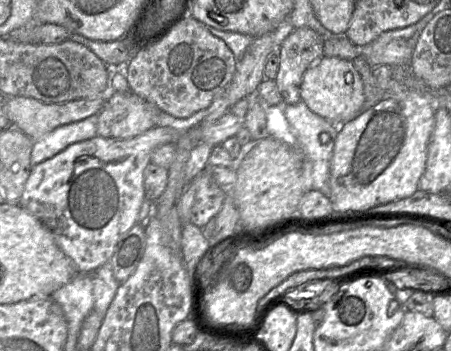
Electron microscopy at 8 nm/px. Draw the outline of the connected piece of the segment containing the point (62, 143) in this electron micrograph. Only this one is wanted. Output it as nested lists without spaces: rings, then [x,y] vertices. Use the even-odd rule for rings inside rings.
[[[98,113],[83,120],[61,125],[35,140],[31,152],[31,168],[52,158],[69,145],[97,136]]]

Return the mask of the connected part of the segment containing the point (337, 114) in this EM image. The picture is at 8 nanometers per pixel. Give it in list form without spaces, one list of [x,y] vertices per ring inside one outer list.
[[[322,57],[304,73],[301,83],[301,100],[318,116],[333,124],[344,124],[364,109],[364,88],[353,62],[338,57]]]

